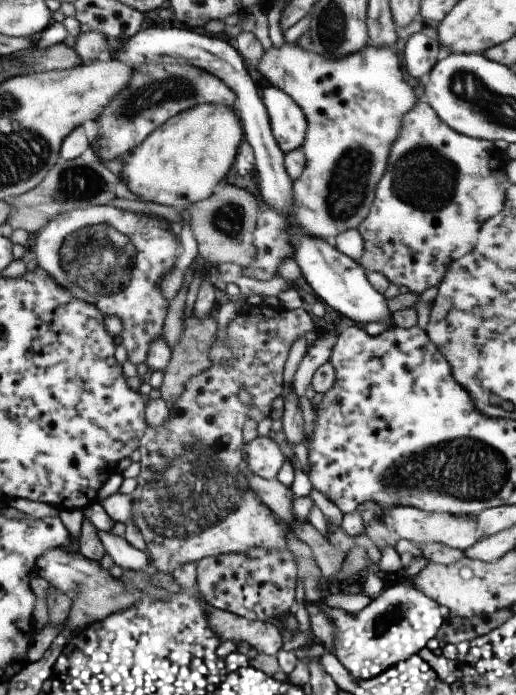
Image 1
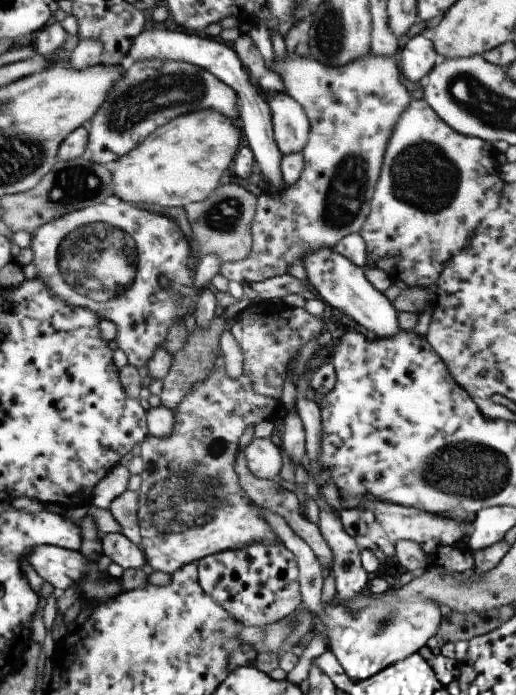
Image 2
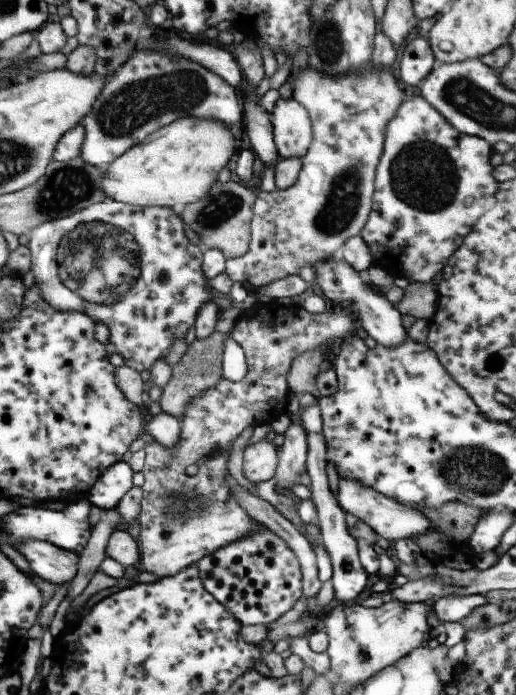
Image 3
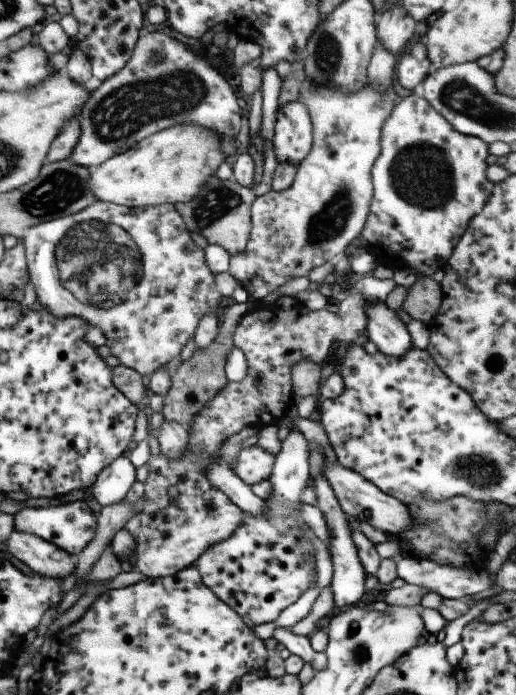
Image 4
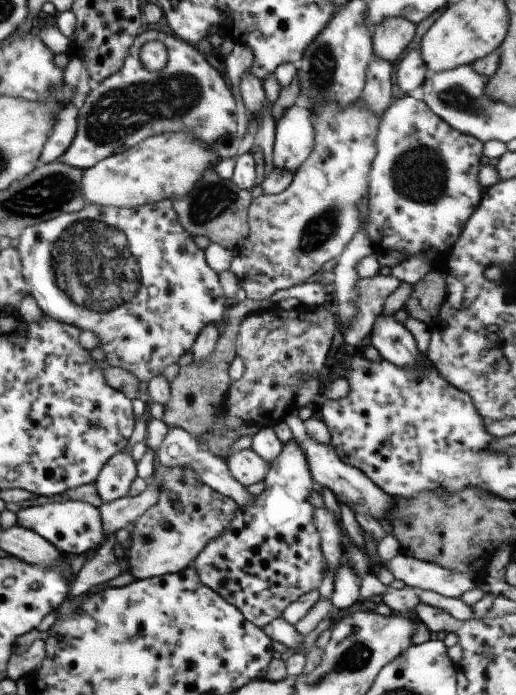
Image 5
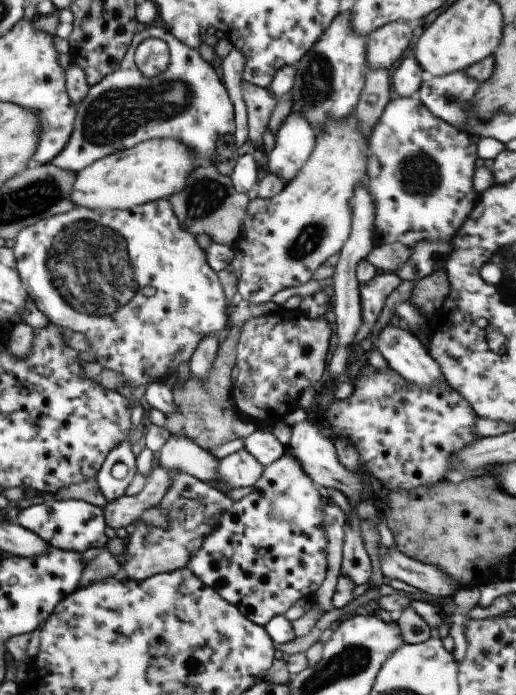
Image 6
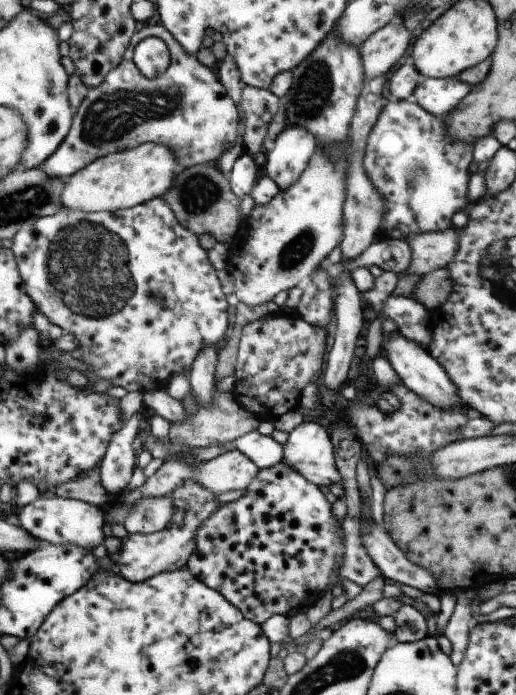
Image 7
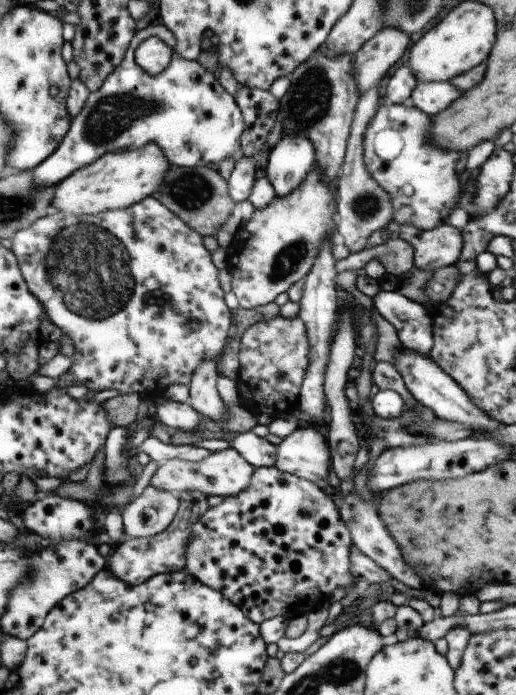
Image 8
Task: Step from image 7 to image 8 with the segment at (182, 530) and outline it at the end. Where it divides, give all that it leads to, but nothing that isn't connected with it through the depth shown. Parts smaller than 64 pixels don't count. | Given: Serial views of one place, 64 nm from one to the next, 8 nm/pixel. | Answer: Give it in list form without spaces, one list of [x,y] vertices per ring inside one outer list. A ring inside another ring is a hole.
[[[188,490],[175,493],[178,498],[178,507],[169,526],[154,534],[145,537],[128,537],[122,543],[116,544],[105,557],[107,572],[115,575],[128,585],[138,585],[153,575],[170,573],[184,568],[186,546],[189,542],[192,524],[209,508],[207,496],[198,490]]]

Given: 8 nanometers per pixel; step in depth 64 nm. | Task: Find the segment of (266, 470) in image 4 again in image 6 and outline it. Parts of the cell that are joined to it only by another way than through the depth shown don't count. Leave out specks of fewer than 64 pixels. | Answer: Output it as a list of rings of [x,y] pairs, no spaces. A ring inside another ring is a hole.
[[[239,449],[218,461],[218,474],[213,488],[219,485],[227,485],[231,489],[253,486],[264,467],[245,449]]]

